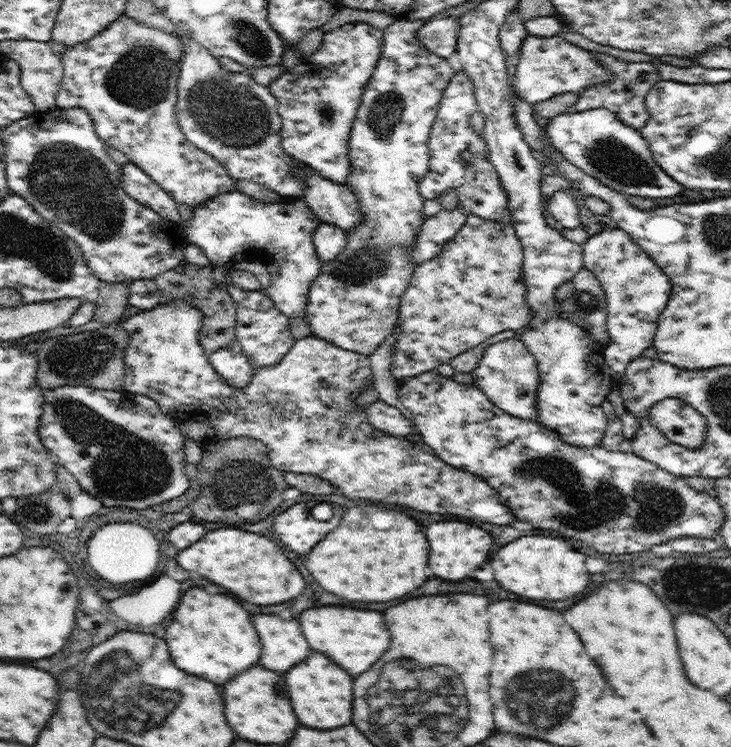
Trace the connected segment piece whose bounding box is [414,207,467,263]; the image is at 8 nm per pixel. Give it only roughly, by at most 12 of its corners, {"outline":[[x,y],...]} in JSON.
{"outline":[[460,207],[425,218],[414,242],[419,263],[452,240],[467,219]]}

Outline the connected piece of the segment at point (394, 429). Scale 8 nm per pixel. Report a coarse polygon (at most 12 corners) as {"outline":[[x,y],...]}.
{"outline":[[383,400],[367,408],[369,423],[382,432],[408,438],[414,426],[399,408]]}

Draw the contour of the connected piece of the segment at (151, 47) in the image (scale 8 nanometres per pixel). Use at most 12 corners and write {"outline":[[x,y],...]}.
{"outline":[[120,15],[61,54],[82,107],[178,205],[236,191],[181,131],[183,44]]}

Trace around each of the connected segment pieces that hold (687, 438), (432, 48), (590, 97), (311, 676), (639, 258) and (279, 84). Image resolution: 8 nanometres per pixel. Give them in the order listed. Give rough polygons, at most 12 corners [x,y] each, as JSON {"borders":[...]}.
{"borders":[[[666,398],[649,418],[668,440],[704,446],[707,419],[687,402]],[[434,16],[417,30],[418,42],[436,56],[457,52],[461,24]],[[606,53],[596,60],[614,78],[583,90],[573,110],[605,108],[640,130],[645,98],[660,80],[654,62]],[[314,652],[286,672],[298,720],[352,722],[352,678]],[[610,225],[583,244],[614,378],[653,344],[671,282]],[[382,29],[325,32],[267,86],[284,152],[336,184]]]}

